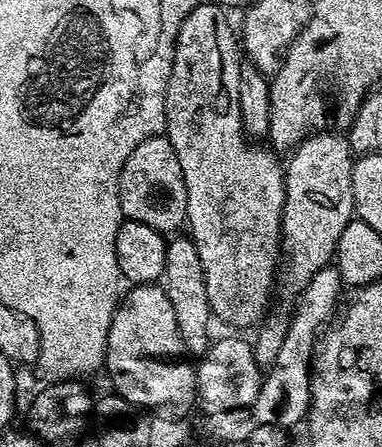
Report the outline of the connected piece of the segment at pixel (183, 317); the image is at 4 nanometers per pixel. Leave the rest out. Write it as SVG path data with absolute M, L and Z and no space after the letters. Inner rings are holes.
M189 237L174 239L167 244L161 286L169 297L169 305L173 305L173 317L177 319L177 333L183 342L184 352L188 356L201 357L207 351L212 338L211 323L213 324L209 297L205 289L205 273L194 241Z

